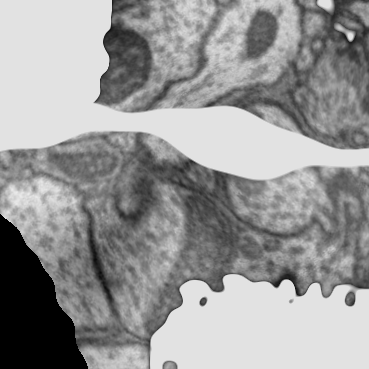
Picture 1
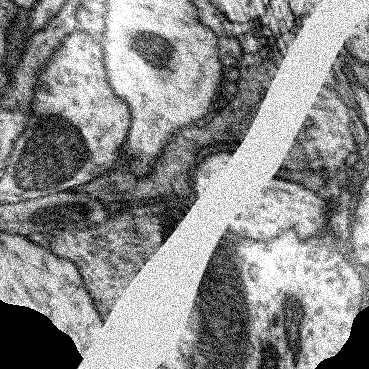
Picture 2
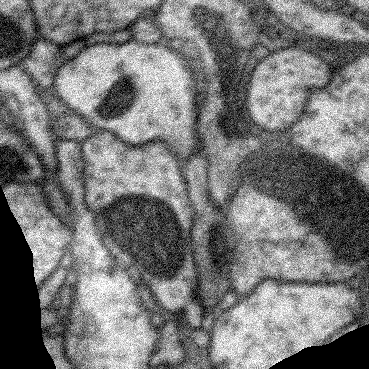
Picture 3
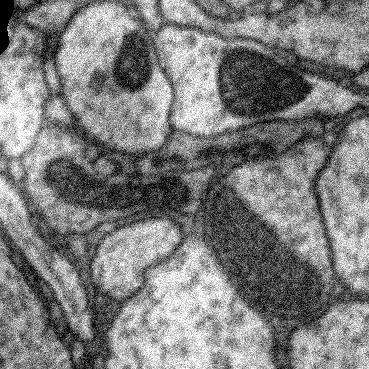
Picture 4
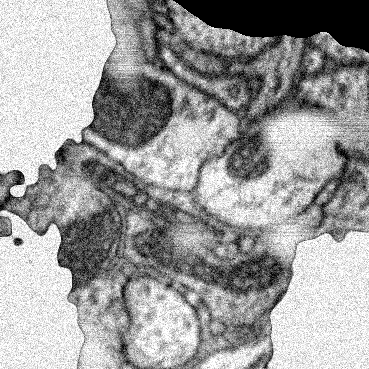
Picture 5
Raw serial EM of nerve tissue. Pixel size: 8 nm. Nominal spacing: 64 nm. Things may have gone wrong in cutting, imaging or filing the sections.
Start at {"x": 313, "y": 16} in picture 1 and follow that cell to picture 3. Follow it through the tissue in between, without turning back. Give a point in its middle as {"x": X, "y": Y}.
{"x": 146, "y": 30}

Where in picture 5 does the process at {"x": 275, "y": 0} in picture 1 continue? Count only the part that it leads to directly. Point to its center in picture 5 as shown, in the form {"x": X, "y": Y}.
{"x": 264, "y": 179}

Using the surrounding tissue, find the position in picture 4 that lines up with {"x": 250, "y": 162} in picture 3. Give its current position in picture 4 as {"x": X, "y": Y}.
{"x": 210, "y": 198}

